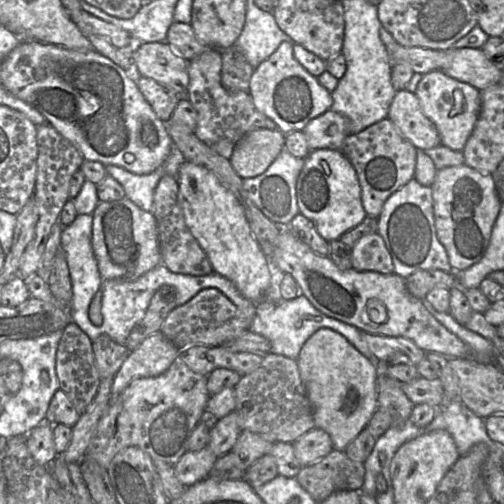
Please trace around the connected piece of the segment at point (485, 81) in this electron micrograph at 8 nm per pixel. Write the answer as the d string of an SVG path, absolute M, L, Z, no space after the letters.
M451 48L449 52L451 63L443 71L479 91L497 83L502 76L502 70L487 59L481 48Z

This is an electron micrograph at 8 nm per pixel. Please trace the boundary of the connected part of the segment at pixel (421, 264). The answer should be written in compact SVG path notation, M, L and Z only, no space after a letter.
M413 178L391 194L385 201L382 211L377 218L377 233L384 240L390 253L394 274L405 279L418 270L437 269L452 273L453 269L449 263L447 252L436 236L432 190L430 186L424 186Z

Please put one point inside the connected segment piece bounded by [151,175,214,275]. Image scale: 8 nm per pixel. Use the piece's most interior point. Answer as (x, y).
(180, 251)

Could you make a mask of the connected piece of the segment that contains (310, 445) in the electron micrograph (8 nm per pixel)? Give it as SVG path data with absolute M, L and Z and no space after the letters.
M319 428L309 430L292 444L295 457L302 467L324 458L333 450L329 434Z

